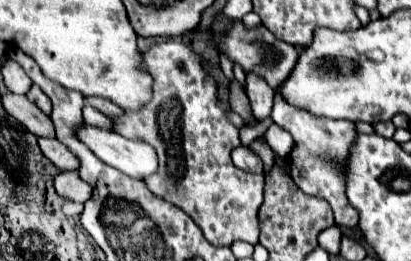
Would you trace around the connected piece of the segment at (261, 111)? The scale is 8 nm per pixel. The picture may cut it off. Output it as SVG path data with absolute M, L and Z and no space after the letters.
M247 73L245 77L245 91L247 97L251 101L251 109L257 121L265 119L271 115L271 107L273 107L273 87L267 85L267 81L261 81L259 75L255 73Z

